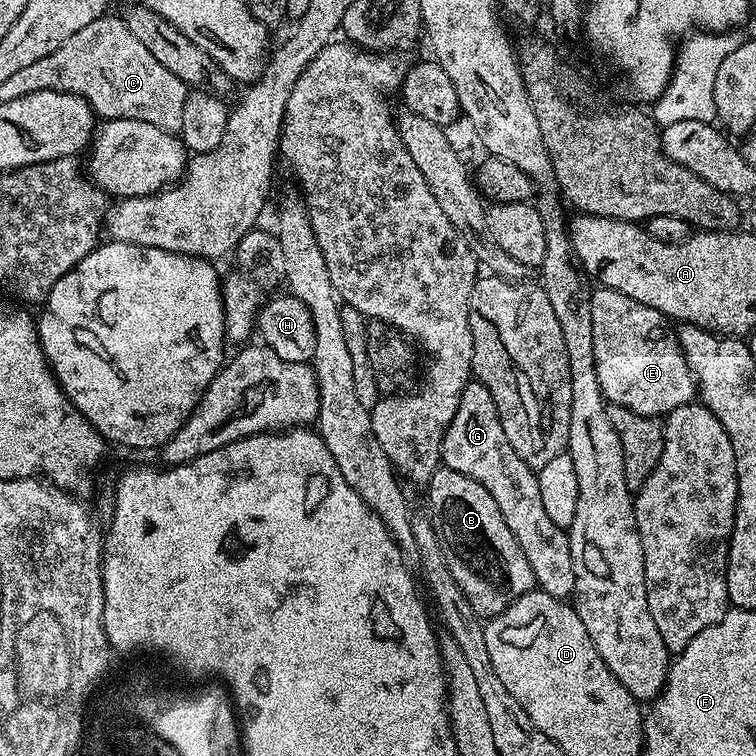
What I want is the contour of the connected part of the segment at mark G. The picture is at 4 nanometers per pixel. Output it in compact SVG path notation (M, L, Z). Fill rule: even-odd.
M469 382L460 395L460 405L454 418L448 423L446 434L442 438L440 459L443 467L458 470L458 474L466 474L466 478L474 478L474 482L482 482L486 490L490 490L490 498L498 502L498 510L502 510L502 518L506 518L506 526L510 526L510 534L518 538L518 546L522 546L522 554L526 554L526 562L530 562L530 570L534 570L536 588L539 591L561 598L571 597L574 593L574 562L570 562L570 542L565 529L554 526L553 520L546 514L542 506L542 493L538 490L537 469L526 466L522 458L510 446L506 439L506 430L502 430L502 422L498 418L498 410L494 406L494 398L490 398L490 390L479 382Z

